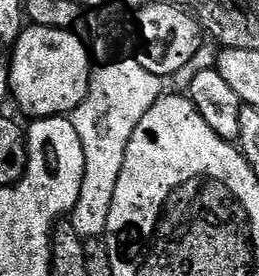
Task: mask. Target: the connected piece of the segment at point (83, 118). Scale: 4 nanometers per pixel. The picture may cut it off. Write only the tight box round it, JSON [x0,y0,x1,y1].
[70,55,162,239]

